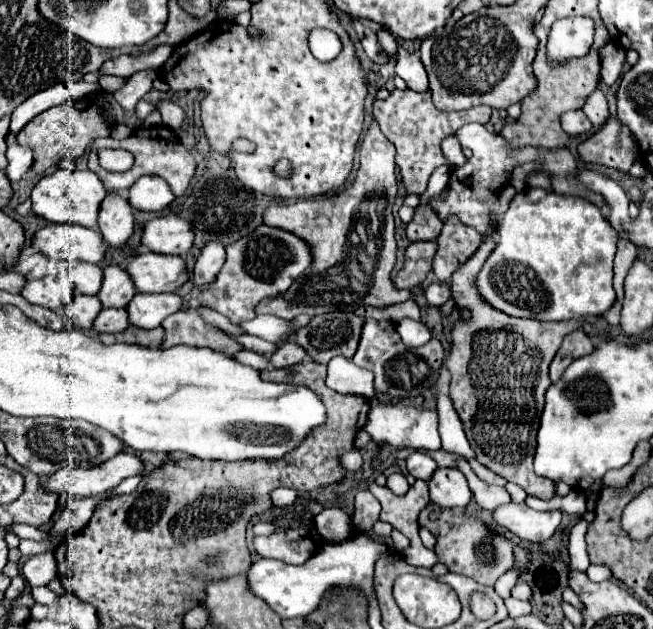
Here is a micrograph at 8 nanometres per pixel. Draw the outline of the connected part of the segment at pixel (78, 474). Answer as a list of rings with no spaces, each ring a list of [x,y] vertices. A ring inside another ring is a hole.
[[[118,453],[98,467],[90,469],[60,469],[44,485],[52,493],[70,493],[76,497],[106,495],[124,477],[144,471],[144,463],[134,453]]]

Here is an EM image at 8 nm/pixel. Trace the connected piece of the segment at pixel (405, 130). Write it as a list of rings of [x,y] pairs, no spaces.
[[[394,89],[388,99],[374,101],[374,119],[378,121],[382,133],[388,137],[388,141],[396,147],[396,165],[402,175],[402,183],[406,187],[406,193],[422,195],[428,187],[428,179],[432,171],[440,165],[448,165],[446,157],[442,155],[440,141],[452,133],[456,133],[466,123],[488,123],[492,109],[490,107],[474,107],[468,111],[448,113],[438,111],[432,105],[432,95],[428,91],[416,93],[412,89]]]

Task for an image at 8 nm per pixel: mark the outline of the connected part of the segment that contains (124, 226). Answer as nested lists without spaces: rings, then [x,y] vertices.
[[[108,193],[100,205],[98,227],[100,227],[104,241],[110,247],[122,247],[134,231],[132,205],[124,197],[120,197],[116,193]]]

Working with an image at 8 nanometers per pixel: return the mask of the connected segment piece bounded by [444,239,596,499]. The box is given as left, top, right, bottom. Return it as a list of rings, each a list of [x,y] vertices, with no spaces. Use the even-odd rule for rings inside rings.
[[[484,239],[474,257],[470,257],[450,281],[456,307],[466,307],[472,313],[470,321],[460,319],[452,331],[452,349],[444,363],[452,375],[450,397],[458,417],[464,423],[464,431],[476,459],[506,481],[520,485],[528,495],[550,499],[554,497],[554,481],[538,477],[532,469],[544,393],[552,385],[548,365],[554,359],[564,335],[582,329],[586,321],[594,323],[596,317],[542,323],[508,317],[506,313],[492,309],[476,293],[476,275],[492,249],[494,239]]]

